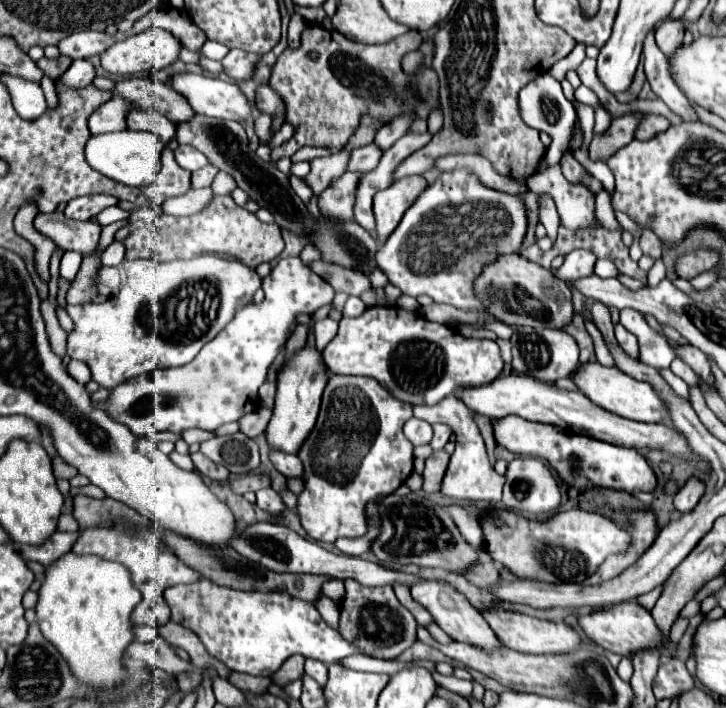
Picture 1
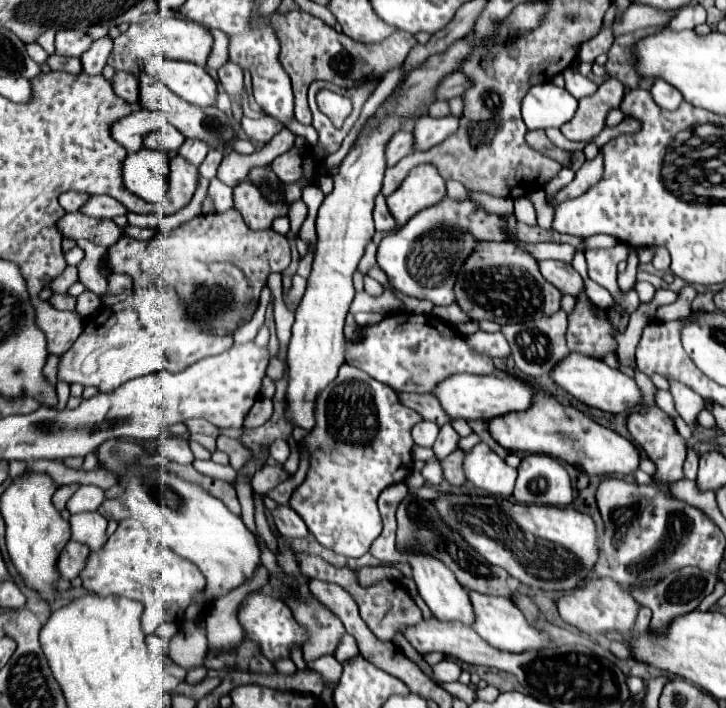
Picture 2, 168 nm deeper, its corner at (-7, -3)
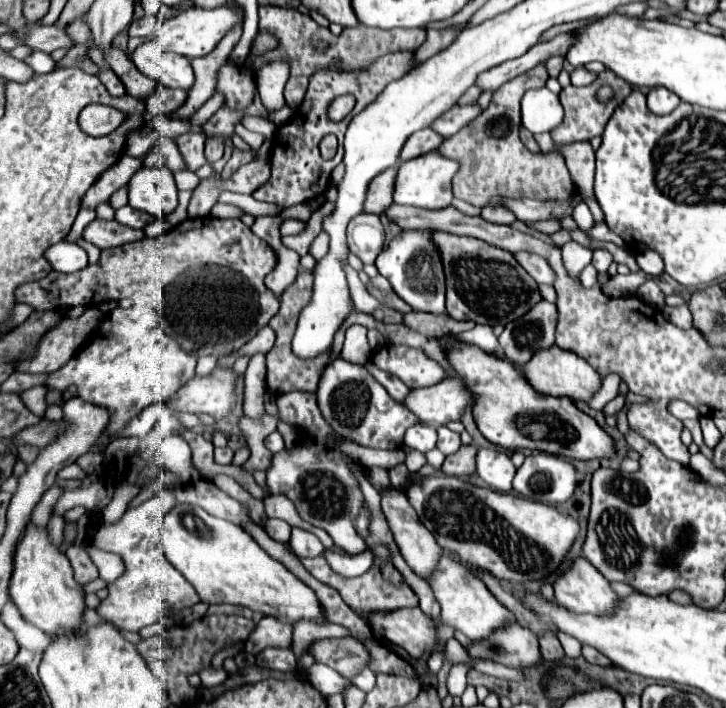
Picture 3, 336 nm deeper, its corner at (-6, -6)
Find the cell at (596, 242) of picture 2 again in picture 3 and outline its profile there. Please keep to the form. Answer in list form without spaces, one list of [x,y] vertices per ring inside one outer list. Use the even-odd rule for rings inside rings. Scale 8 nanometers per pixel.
[[[570,241],[562,247],[562,261],[570,279],[574,279],[574,283],[580,285],[580,273],[592,261],[592,249]]]

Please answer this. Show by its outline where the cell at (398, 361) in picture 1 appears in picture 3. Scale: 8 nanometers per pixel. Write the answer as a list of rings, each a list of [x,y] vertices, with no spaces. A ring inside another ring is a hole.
[[[384,345],[372,355],[372,359],[380,369],[400,377],[410,389],[430,387],[444,379],[444,369],[422,349],[412,349],[406,345]]]

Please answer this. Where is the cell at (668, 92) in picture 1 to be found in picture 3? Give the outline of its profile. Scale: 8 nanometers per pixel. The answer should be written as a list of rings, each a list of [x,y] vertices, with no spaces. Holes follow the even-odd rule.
[[[666,87],[650,89],[648,93],[648,107],[654,115],[666,115],[678,107],[680,99],[672,91],[666,91]]]

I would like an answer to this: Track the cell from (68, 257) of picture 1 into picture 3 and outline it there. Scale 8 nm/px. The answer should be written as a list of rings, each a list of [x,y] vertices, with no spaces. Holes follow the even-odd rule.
[[[60,241],[46,251],[46,259],[54,271],[76,273],[88,265],[88,255],[76,243]]]

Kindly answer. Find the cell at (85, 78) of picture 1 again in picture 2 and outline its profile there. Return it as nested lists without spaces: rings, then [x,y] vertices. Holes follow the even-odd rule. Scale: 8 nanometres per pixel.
[[[101,38],[101,40],[95,40],[93,46],[81,56],[81,64],[83,64],[83,72],[87,76],[95,76],[95,74],[101,74],[105,64],[107,64],[107,56],[111,54],[111,48],[113,48],[113,42],[111,38]]]

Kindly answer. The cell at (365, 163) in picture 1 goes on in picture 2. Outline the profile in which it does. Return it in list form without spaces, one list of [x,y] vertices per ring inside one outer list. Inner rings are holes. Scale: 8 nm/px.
[[[397,132],[397,136],[393,136],[385,148],[387,166],[393,166],[395,162],[399,162],[403,156],[407,156],[411,152],[413,152],[413,134],[411,132]]]

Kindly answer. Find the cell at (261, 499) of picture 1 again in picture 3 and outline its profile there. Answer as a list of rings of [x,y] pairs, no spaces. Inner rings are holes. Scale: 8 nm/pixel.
[[[292,529],[290,547],[298,557],[318,557],[318,555],[324,553],[324,547],[316,539],[316,535],[312,535],[304,529]]]

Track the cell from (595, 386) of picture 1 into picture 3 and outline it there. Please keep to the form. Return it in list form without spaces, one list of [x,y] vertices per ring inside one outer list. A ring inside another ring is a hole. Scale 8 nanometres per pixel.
[[[556,345],[546,347],[546,351],[536,351],[534,359],[530,359],[530,363],[526,363],[526,367],[522,367],[520,371],[538,393],[550,393],[556,397],[564,395],[564,397],[570,397],[572,401],[578,401],[578,399],[590,401],[602,383],[602,377],[590,365],[586,365],[582,357],[570,351],[564,351]]]

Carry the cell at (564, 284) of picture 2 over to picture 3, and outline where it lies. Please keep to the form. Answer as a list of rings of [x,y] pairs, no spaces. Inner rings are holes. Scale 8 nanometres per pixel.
[[[518,251],[514,253],[516,261],[528,271],[528,275],[534,277],[536,283],[554,283],[554,271],[550,269],[550,265],[546,263],[546,259],[534,255],[534,253],[526,253],[526,251]]]

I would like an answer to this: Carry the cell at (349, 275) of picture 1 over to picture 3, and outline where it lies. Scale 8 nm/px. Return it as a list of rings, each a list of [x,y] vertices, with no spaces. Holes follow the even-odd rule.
[[[362,213],[350,221],[348,247],[362,263],[374,263],[384,247],[384,225],[378,215]]]

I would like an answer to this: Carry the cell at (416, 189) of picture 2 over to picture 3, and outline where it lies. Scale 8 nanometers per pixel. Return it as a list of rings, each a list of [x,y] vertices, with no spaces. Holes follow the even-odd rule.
[[[428,151],[418,159],[410,159],[398,167],[396,187],[394,187],[394,203],[412,205],[422,209],[444,209],[452,201],[452,177],[456,175],[460,163],[456,159],[448,159],[440,155],[440,151]]]

